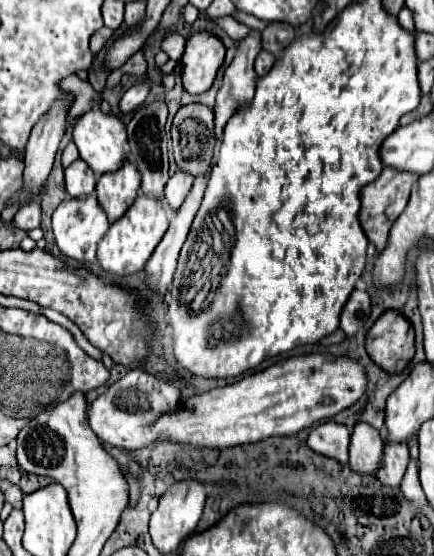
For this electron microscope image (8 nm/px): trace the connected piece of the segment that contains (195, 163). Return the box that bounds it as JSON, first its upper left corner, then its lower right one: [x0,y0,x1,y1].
[170,102,216,176]

